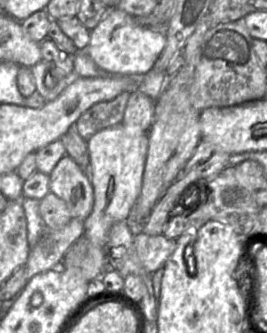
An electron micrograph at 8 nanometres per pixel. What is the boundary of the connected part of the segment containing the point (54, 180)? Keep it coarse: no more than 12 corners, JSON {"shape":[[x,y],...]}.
{"shape":[[68,154],[49,175],[50,191],[85,220],[94,191]]}

